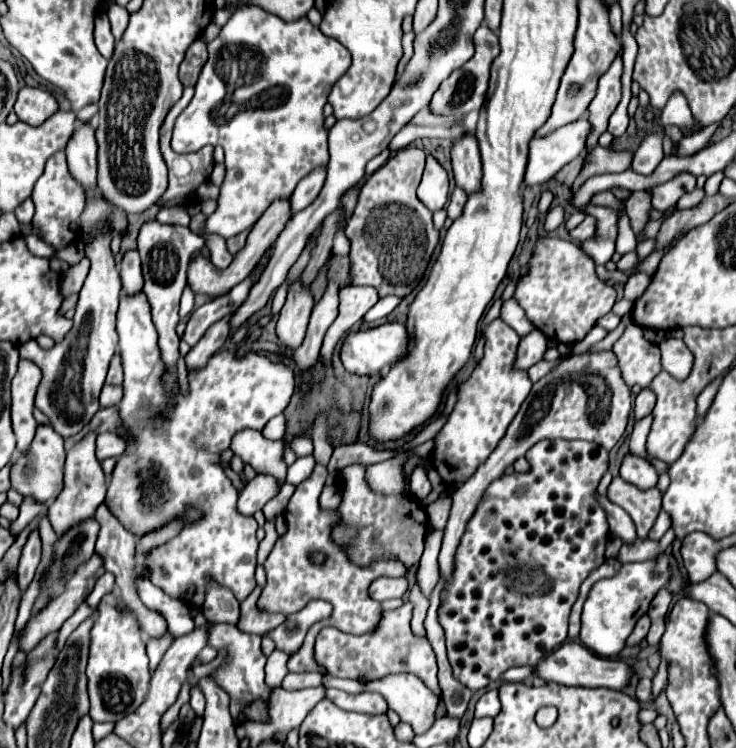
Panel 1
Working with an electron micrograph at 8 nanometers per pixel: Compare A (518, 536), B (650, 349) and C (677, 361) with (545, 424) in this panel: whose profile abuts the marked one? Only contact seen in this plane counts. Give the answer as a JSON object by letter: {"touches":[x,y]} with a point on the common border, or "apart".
{"A":{"touches":[467,523]},"B":{"touches":[619,369]},"C":"apart"}

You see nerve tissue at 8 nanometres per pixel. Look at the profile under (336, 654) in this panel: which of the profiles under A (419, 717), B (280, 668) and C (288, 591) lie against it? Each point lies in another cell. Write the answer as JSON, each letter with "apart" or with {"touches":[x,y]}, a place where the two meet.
{"A":{"touches":[383,677]},"B":"apart","C":{"touches":[343,632]}}

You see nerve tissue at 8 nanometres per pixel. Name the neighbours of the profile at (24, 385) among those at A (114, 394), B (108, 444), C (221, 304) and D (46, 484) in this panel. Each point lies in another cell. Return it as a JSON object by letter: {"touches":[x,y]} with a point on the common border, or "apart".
{"A":"apart","B":"apart","C":"apart","D":{"touches":[31,440]}}

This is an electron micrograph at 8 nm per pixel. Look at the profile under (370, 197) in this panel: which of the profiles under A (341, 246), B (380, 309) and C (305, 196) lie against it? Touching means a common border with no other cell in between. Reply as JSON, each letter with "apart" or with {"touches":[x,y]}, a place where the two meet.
{"A":{"touches":[347,239]},"B":{"touches":[390,295]},"C":"apart"}

